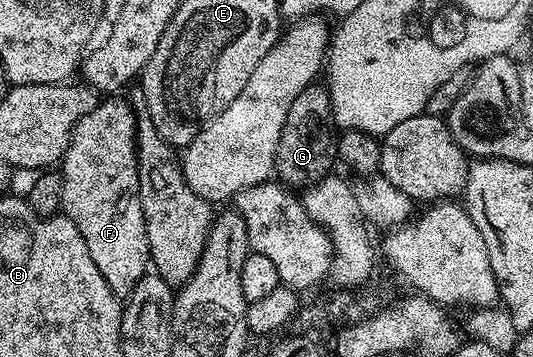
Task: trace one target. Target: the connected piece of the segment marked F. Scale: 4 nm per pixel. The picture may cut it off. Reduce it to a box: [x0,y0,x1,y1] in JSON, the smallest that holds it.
[59,144,150,296]

